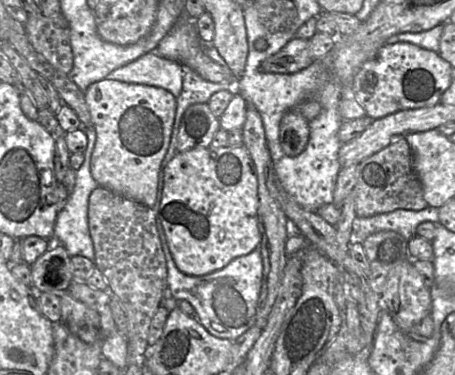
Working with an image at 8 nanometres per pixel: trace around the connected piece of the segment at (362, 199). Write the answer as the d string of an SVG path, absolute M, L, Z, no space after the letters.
M405 137L396 138L388 146L359 163L353 192L357 217L371 217L398 209L420 211L428 207L421 182L412 166L412 153Z

